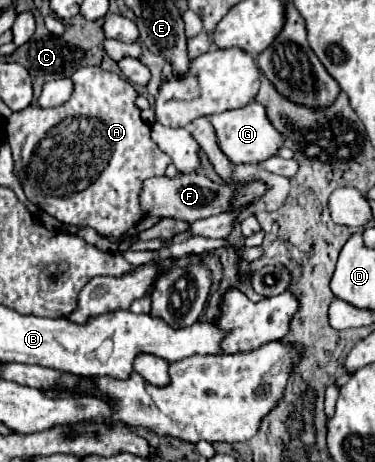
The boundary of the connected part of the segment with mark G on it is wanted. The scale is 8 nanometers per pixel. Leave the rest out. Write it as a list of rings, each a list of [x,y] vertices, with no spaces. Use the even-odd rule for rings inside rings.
[[[248,103],[246,107],[234,109],[234,111],[224,111],[218,115],[212,115],[210,121],[214,123],[216,135],[218,135],[218,145],[222,147],[224,155],[234,163],[260,163],[272,155],[278,153],[278,149],[284,145],[284,135],[274,129],[270,119],[266,117],[266,107],[262,103]]]

